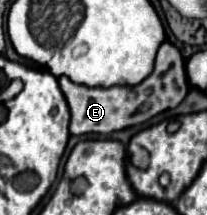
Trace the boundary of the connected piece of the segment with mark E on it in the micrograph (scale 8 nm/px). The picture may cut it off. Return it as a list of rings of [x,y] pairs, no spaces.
[[[167,41],[157,51],[153,73],[135,87],[109,87],[109,89],[85,87],[85,85],[77,85],[77,83],[69,81],[67,77],[59,77],[57,81],[59,81],[59,87],[61,87],[67,103],[69,103],[69,109],[71,109],[69,131],[73,135],[87,135],[87,133],[109,135],[109,133],[121,131],[125,127],[145,123],[151,117],[155,117],[167,109],[179,107],[179,103],[189,93],[185,61],[183,61],[179,49]]]

